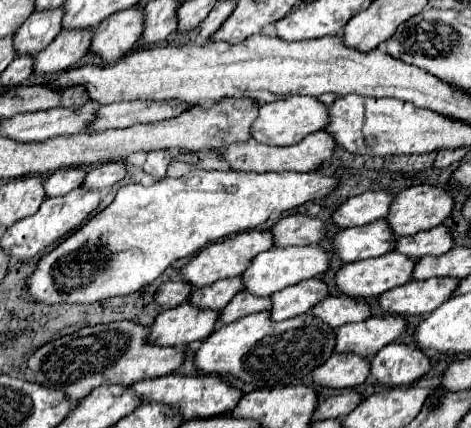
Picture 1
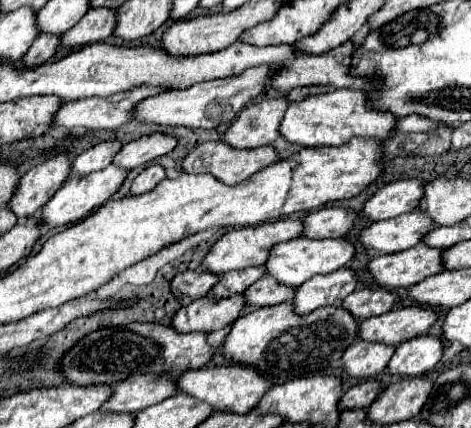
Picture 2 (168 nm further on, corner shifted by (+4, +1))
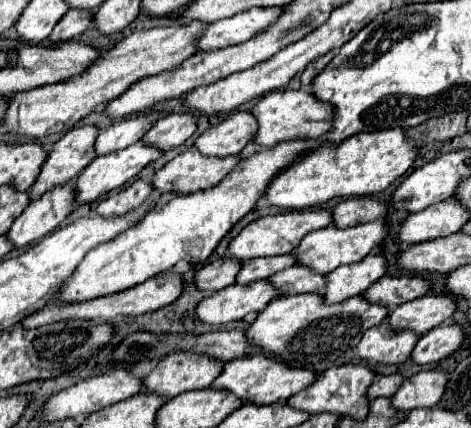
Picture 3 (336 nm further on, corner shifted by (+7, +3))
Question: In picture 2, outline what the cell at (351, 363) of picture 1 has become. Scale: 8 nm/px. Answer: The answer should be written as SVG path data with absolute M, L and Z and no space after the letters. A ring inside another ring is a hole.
M356 340L352 348L348 348L342 356L344 372L354 378L376 376L388 366L392 352L396 352L396 346L388 346L384 342Z

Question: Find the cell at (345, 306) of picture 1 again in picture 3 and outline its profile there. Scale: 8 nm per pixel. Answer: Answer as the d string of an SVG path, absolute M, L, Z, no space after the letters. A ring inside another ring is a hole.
M383 276L363 292L363 298L371 304L395 308L403 302L425 296L427 290L429 282L421 276Z

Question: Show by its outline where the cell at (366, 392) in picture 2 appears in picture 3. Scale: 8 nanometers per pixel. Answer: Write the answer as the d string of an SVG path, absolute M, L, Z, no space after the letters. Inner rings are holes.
M391 374L391 376L381 376L373 382L373 386L367 388L367 398L369 400L375 400L379 396L385 396L385 398L391 398L395 392L397 392L397 386L401 384L401 376L399 374Z

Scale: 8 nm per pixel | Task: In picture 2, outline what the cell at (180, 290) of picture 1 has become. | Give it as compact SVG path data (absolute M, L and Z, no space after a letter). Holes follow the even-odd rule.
M186 270L186 272L176 274L176 278L172 280L172 292L184 300L188 300L188 298L198 300L198 298L208 296L208 292L214 288L214 284L218 280L220 280L220 276L206 272L206 270L202 270L202 272Z

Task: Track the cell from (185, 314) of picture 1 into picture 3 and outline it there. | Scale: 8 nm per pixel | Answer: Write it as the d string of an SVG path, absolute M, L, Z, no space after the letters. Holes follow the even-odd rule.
M267 280L253 282L249 286L227 286L213 296L203 298L195 314L205 324L229 324L233 320L241 320L249 312L263 310L269 300L279 294L273 294L273 286Z

